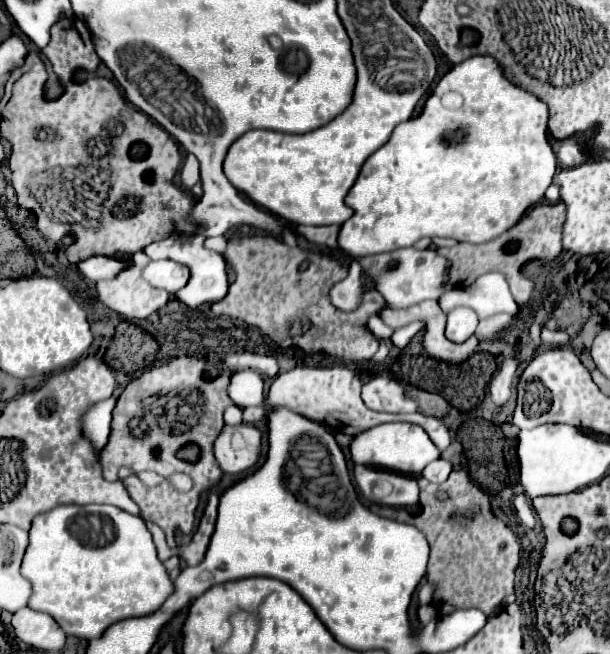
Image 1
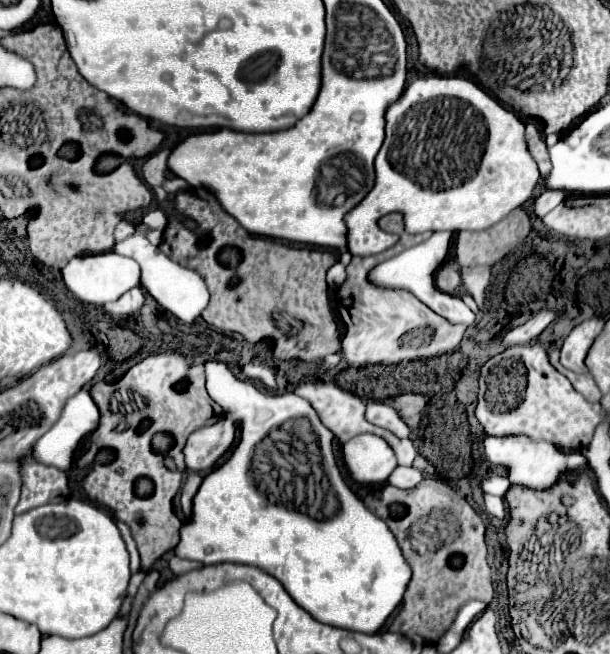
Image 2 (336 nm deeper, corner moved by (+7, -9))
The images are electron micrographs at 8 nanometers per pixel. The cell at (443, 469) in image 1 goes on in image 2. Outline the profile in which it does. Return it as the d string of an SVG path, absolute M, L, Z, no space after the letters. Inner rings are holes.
M397 467L397 471L393 471L387 479L389 485L399 487L399 489L411 489L419 485L421 481L423 481L423 475L415 467Z

